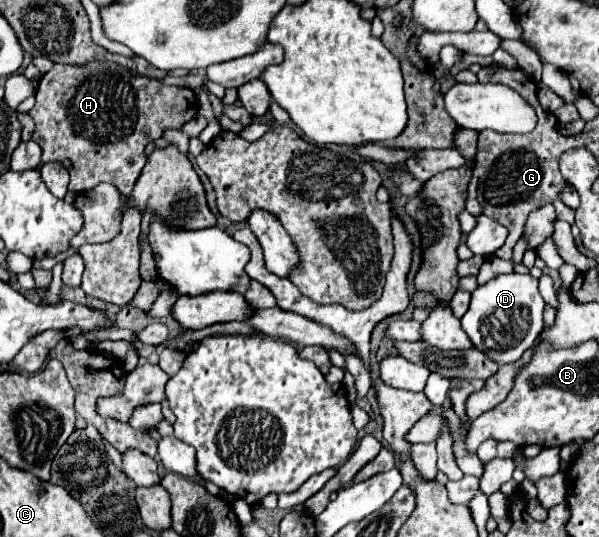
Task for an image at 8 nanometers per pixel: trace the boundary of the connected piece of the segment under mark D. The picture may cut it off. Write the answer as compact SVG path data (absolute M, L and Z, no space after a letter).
M500 274L472 292L468 312L462 316L462 328L472 340L474 348L484 352L498 364L516 362L528 350L544 328L542 310L544 300L538 292L538 280L530 274Z

